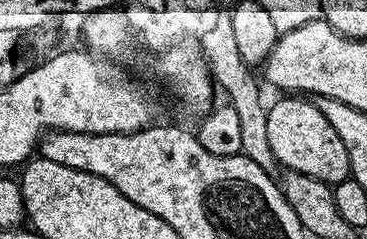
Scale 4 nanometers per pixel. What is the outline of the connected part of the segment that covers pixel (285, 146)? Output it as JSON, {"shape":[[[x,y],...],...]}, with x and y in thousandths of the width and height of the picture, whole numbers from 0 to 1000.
{"shape":[[[779,397],[771,423],[725,456],[730,481],[730,598],[741,598],[741,649],[771,711],[839,732],[872,749],[902,782],[954,741],[948,632],[937,632],[937,594],[916,565],[916,531],[894,515],[842,414],[823,397]]]}

